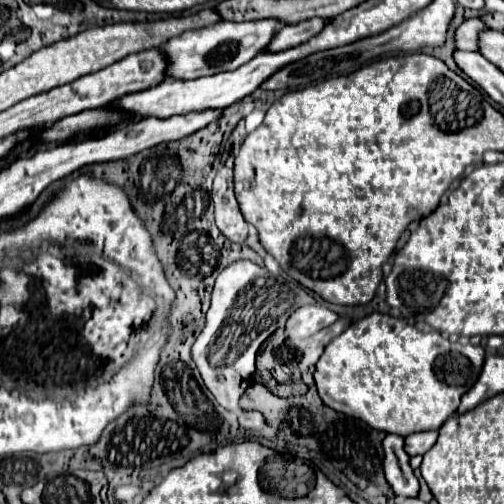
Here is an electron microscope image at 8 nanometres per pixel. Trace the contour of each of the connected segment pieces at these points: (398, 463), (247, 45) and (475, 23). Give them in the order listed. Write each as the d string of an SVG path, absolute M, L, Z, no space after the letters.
M387 435L383 439L383 449L385 449L385 461L383 461L385 477L393 487L395 495L417 497L419 481L409 465L409 455L403 451L403 437Z
M221 21L211 25L209 29L195 29L193 33L183 33L181 37L173 37L169 45L163 45L163 55L167 61L165 75L169 79L199 79L207 75L215 75L221 71L233 71L259 55L265 45L273 39L275 27L279 21L251 21L251 23L233 23Z
M471 17L471 19L465 19L453 33L453 41L455 41L455 49L463 49L463 51L479 51L479 33L481 31L487 31L489 27L477 19L477 17Z

